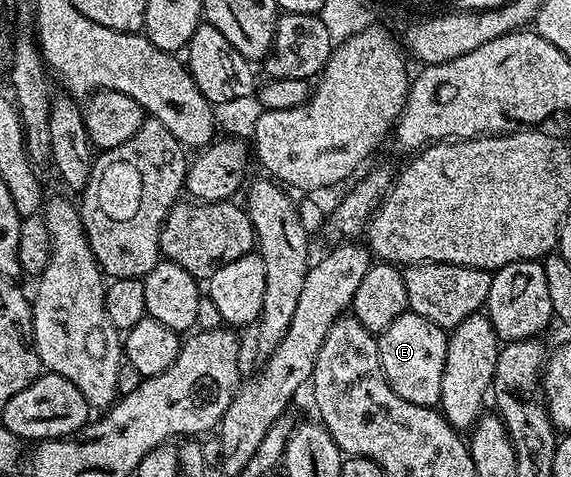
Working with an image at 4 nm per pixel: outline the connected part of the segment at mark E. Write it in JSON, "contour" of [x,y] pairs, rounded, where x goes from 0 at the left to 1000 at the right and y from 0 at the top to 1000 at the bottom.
{"contour":[[[716,652],[697,660],[697,669],[690,669],[690,677],[683,677],[683,686],[676,686],[673,696],[664,700],[662,713],[669,778],[687,818],[718,845],[769,851],[774,778],[781,769],[785,698],[753,677],[753,669],[739,669],[739,660]]]}

